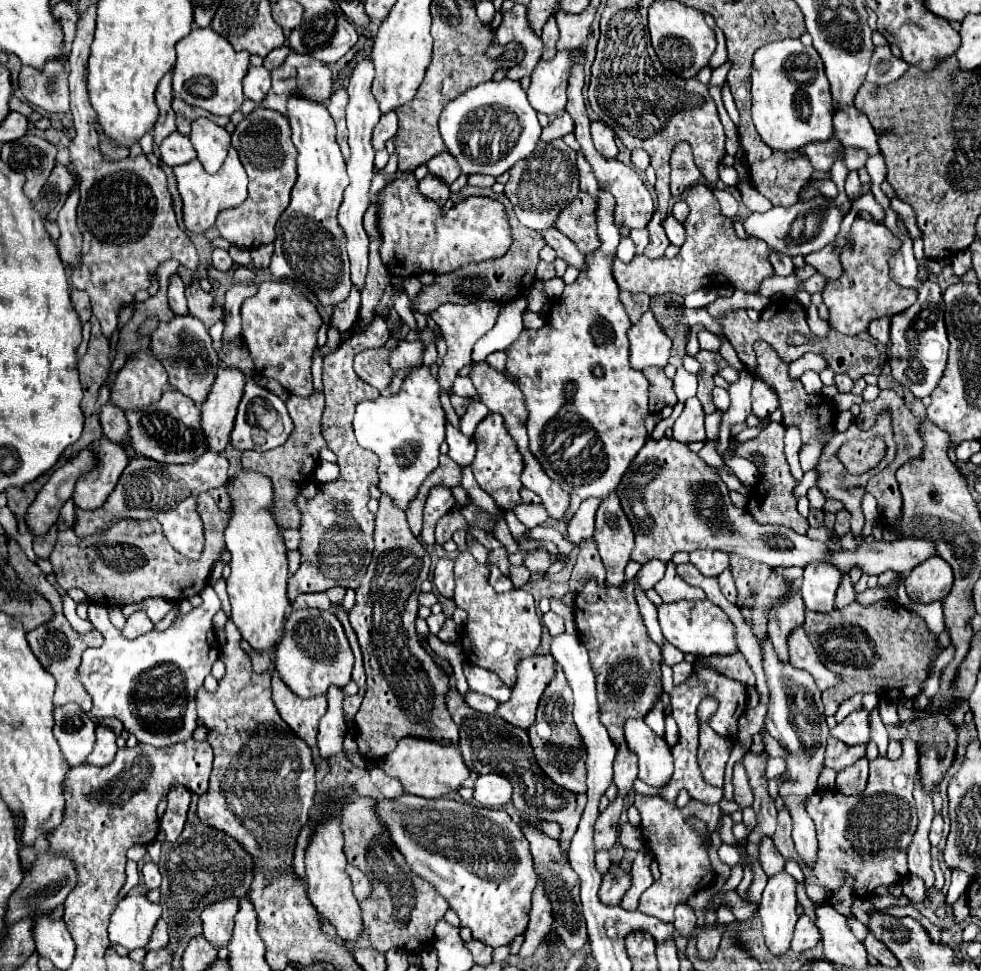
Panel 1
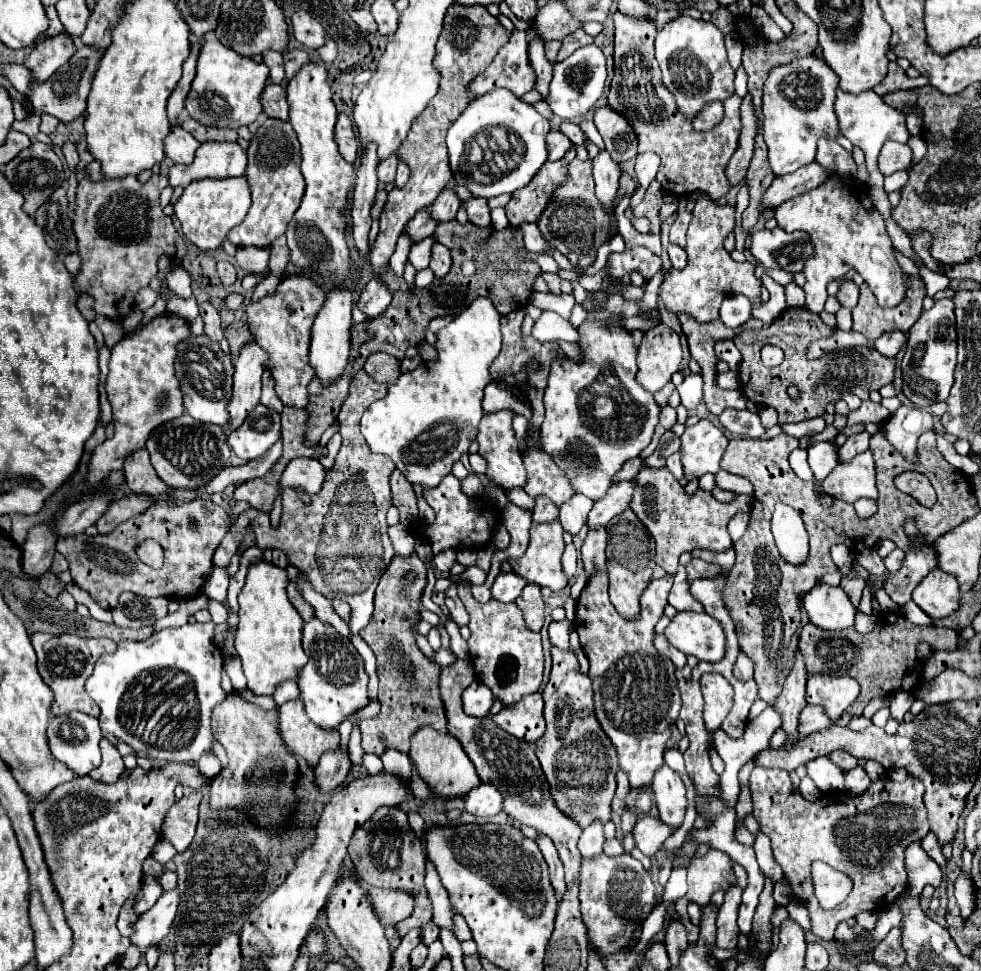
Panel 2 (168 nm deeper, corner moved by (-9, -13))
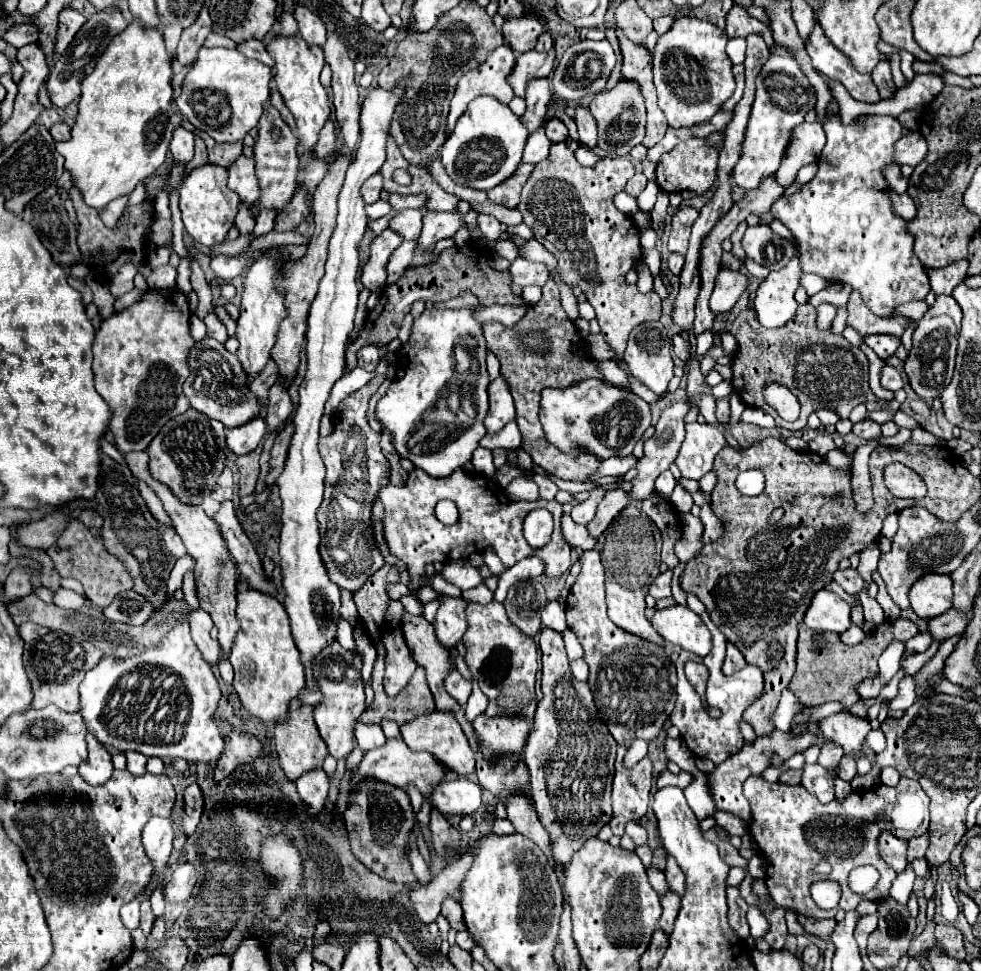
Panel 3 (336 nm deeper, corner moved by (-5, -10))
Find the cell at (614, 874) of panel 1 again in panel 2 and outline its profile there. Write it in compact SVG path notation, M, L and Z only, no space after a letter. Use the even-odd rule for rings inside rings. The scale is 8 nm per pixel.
M602 853L596 859L582 859L580 903L588 937L596 951L606 955L634 945L634 941L630 941L632 925L652 911L656 903L656 887L642 863L630 853L622 853L620 857L608 857Z

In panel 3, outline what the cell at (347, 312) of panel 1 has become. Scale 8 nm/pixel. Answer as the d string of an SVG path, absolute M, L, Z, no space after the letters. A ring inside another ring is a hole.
M404 240L396 250L394 250L394 254L390 256L390 262L388 262L388 266L386 266L386 270L388 270L388 280L386 280L386 284L394 284L398 278L400 278L400 274L410 266L410 262L412 262L412 256L414 256L414 248L416 248L416 240Z

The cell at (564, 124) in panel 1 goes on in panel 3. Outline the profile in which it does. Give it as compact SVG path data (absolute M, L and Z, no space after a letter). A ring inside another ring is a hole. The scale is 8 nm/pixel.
M538 128L534 134L528 136L528 142L526 142L524 152L522 152L522 162L538 164L540 160L544 160L548 156L550 144L552 142L544 136L544 128Z

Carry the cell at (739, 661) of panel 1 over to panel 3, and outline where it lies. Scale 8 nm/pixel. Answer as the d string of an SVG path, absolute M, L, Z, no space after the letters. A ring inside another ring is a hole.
M728 644L728 646L726 646L726 660L724 660L722 672L724 672L726 676L730 676L730 674L742 670L744 666L746 666L746 660L744 660L742 652L740 652L734 644Z

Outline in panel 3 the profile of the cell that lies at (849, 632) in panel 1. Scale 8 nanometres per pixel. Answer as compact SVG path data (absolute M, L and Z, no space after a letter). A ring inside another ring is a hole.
M894 620L884 622L874 630L872 636L866 636L856 646L846 646L840 642L840 638L832 632L812 632L804 626L804 622L798 624L800 636L798 636L798 652L796 652L796 674L790 682L790 690L804 700L806 706L820 706L830 700L838 700L844 706L852 706L858 700L856 686L866 676L878 674L878 658L892 640L906 642L914 634L918 634L916 624L910 620Z

